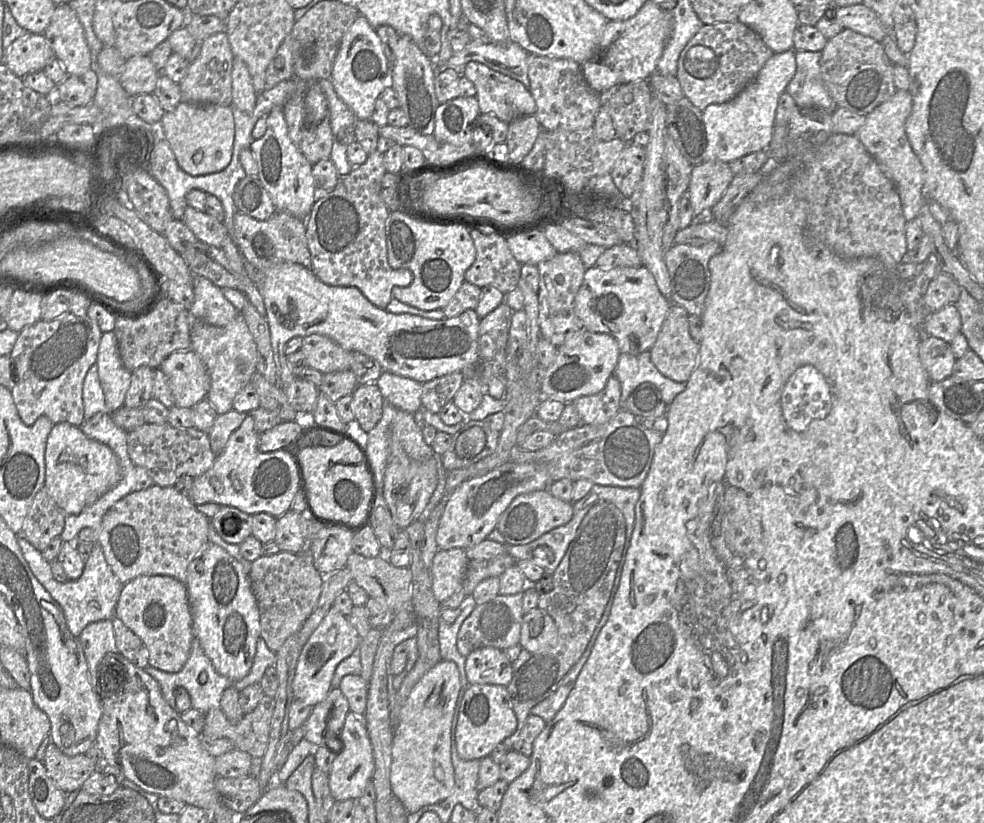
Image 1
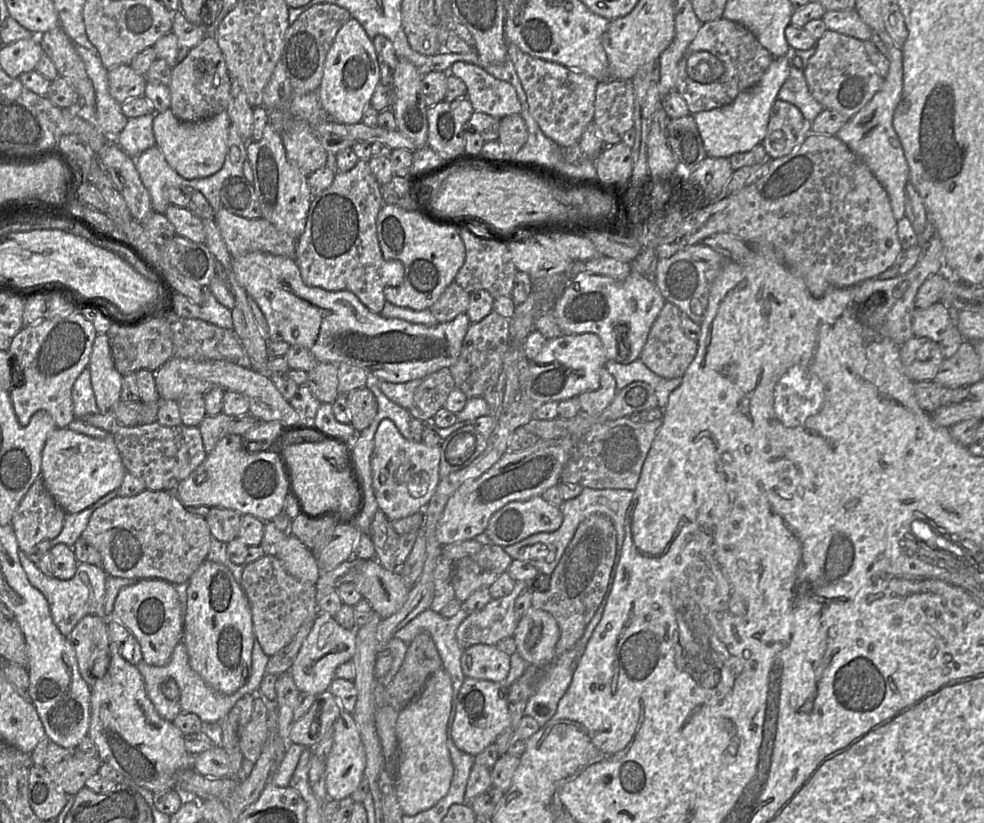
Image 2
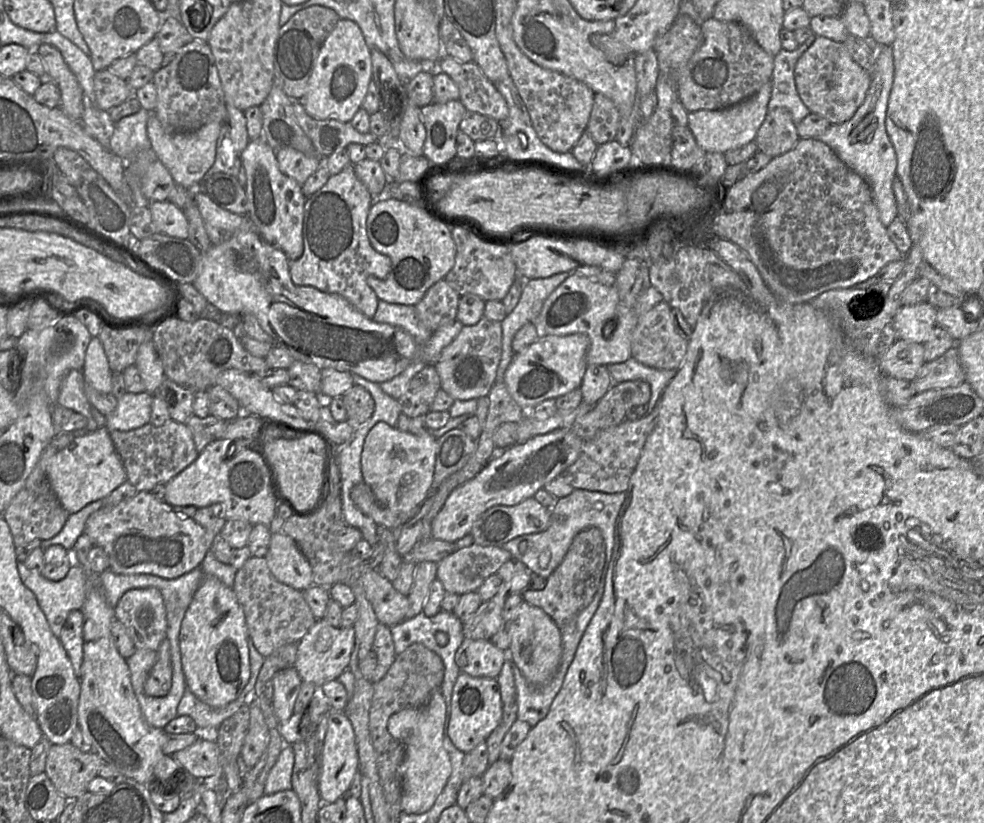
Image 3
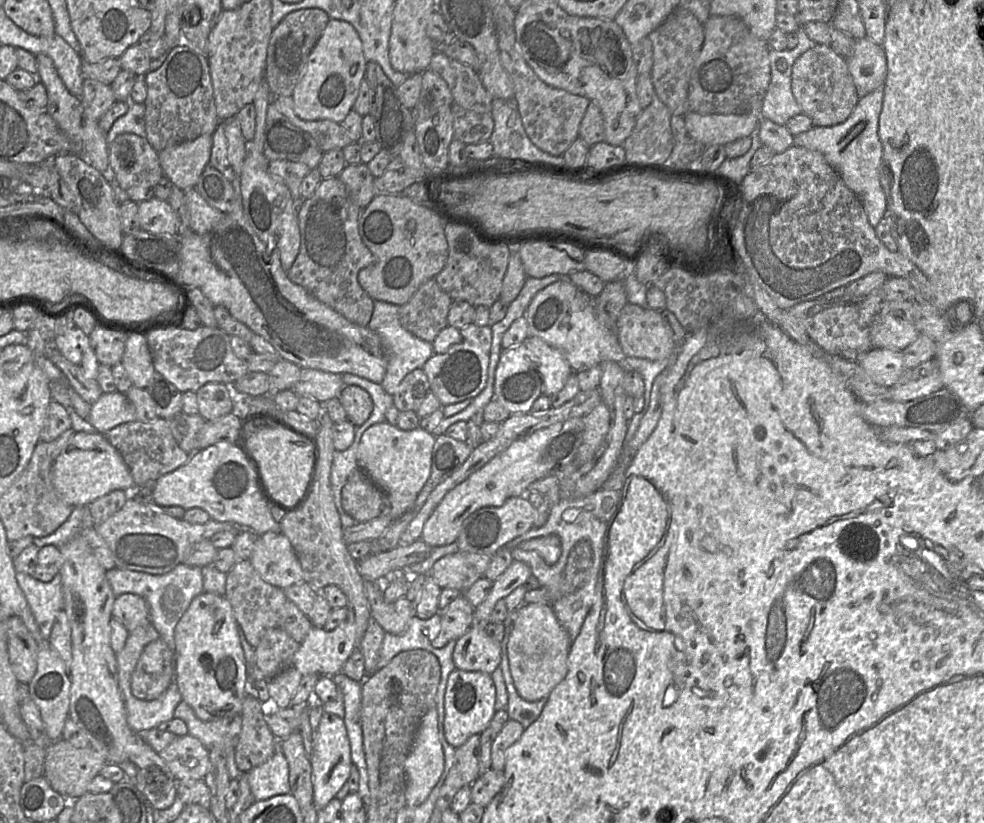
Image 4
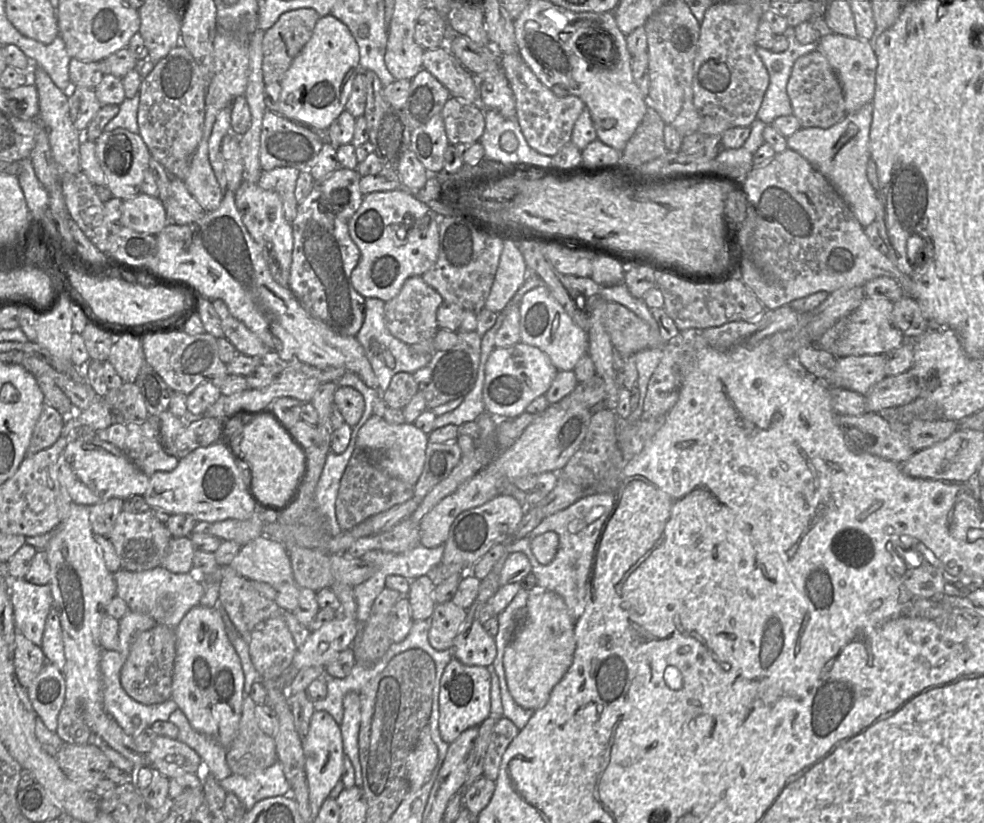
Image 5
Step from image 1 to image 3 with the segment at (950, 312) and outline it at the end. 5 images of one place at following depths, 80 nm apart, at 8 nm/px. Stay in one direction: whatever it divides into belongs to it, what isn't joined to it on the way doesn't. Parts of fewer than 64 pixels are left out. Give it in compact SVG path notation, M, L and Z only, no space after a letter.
M928 302L902 305L893 319L898 340L924 343L937 326L937 308Z

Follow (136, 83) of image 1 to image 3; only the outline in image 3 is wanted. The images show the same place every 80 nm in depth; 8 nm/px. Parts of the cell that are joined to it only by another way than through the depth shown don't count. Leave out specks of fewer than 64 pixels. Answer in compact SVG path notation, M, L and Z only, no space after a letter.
M107 70L96 71L93 78L96 107L108 111L133 96L127 80L114 76Z

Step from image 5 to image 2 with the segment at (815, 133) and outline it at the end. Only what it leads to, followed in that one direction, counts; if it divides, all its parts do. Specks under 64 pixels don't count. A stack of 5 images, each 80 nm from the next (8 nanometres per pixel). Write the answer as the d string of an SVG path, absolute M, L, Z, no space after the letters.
M890 45L887 46L887 55L884 56L889 61L889 68L880 89L835 135L865 163L883 186L894 218L898 221L905 217L905 191L909 183L909 167L892 124L894 111L902 95L902 53L894 45Z

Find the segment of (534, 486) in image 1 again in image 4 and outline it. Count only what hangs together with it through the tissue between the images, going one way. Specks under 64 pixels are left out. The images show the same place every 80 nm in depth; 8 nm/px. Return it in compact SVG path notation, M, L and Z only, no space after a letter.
M573 417L534 431L515 441L461 484L450 490L424 523L421 540L431 547L449 545L457 540L463 522L474 511L502 506L509 498L527 494L528 486L557 474L571 463L583 442L583 417Z

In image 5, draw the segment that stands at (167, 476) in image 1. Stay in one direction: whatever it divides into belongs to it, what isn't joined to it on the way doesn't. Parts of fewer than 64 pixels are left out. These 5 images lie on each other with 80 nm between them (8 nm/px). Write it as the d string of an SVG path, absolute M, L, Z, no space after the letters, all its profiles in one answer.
M154 421L142 424L113 423L108 428L98 430L96 433L97 438L118 447L148 477L158 471L172 471L179 462L178 458L165 452L160 441L160 432Z

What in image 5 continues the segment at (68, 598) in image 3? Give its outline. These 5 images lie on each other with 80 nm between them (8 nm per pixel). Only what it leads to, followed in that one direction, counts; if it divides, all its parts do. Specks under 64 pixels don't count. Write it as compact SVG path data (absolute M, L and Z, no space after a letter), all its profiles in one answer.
M23 578L11 580L10 601L15 632L40 646L45 621L53 607L50 586L32 584Z

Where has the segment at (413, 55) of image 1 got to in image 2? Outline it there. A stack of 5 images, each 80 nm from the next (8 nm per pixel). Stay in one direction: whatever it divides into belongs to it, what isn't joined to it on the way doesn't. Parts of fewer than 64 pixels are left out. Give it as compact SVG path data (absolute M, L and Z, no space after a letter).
M399 59L393 78L394 103L391 109L397 130L409 138L416 147L427 146L427 109L421 96L423 74L407 59Z

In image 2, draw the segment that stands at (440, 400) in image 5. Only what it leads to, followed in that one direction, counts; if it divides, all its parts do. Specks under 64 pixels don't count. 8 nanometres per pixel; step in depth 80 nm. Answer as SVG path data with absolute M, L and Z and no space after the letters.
M491 311L479 322L471 324L456 362L449 367L455 381L455 388L460 389L468 398L472 398L483 396L486 391L495 387L508 346L509 318Z

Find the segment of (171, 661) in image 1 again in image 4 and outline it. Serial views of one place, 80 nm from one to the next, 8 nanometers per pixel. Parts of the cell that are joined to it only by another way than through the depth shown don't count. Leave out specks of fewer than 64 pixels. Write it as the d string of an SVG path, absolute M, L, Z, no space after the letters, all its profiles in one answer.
M131 593L115 597L112 617L119 620L129 632L151 623L147 602Z

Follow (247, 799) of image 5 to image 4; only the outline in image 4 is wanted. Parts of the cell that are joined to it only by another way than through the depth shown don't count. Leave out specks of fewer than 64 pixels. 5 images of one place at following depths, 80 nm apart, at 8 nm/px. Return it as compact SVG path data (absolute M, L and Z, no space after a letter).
M279 749L269 761L240 776L247 780L256 802L291 793L288 762Z

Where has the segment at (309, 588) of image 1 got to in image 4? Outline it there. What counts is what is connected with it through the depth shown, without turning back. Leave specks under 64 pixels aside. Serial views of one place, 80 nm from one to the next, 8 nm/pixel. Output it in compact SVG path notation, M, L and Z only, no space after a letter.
M248 559L237 562L226 575L224 597L230 603L245 639L253 648L259 644L263 632L272 627L283 629L299 644L303 642L312 624L307 615L286 597L283 589L263 581Z

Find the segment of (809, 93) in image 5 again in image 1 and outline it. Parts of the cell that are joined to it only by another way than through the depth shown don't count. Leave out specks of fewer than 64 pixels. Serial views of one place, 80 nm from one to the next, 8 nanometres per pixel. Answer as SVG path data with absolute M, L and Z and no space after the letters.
M843 29L827 40L821 50L820 71L824 86L837 107L860 114L873 111L897 90L891 74L891 63L882 44L850 29Z

